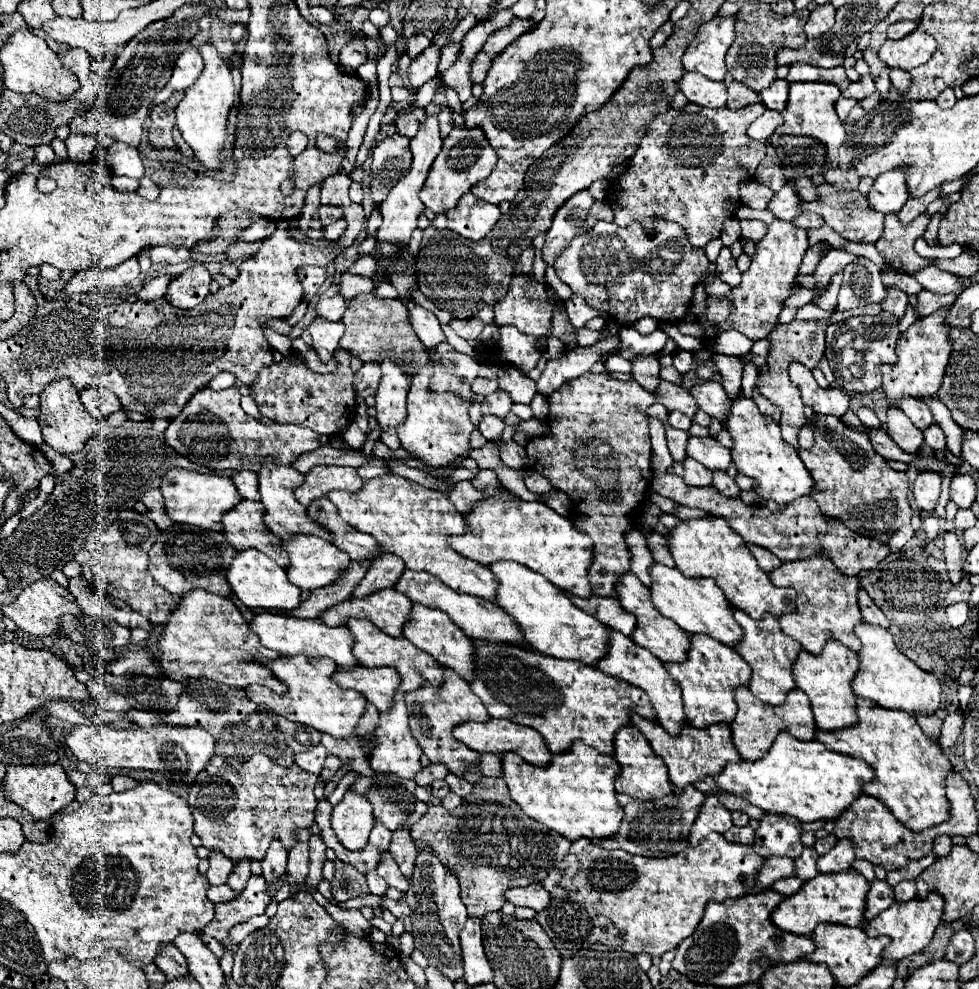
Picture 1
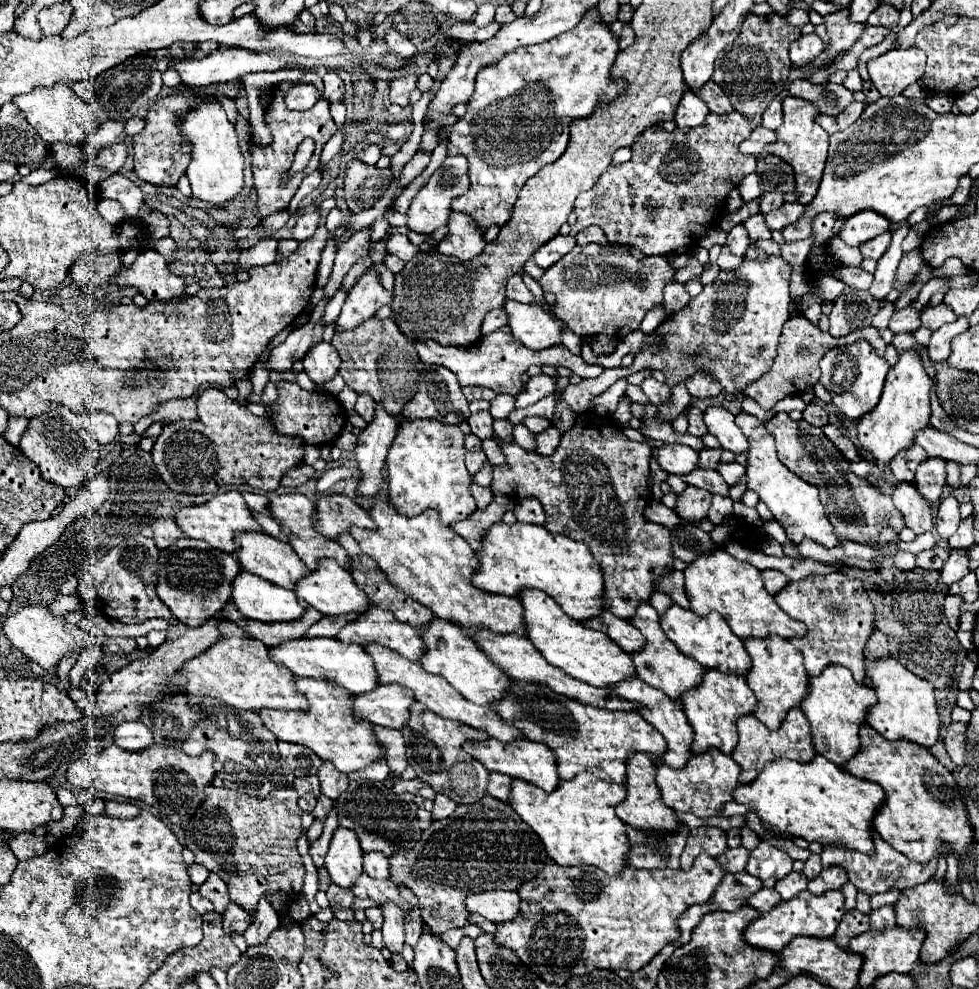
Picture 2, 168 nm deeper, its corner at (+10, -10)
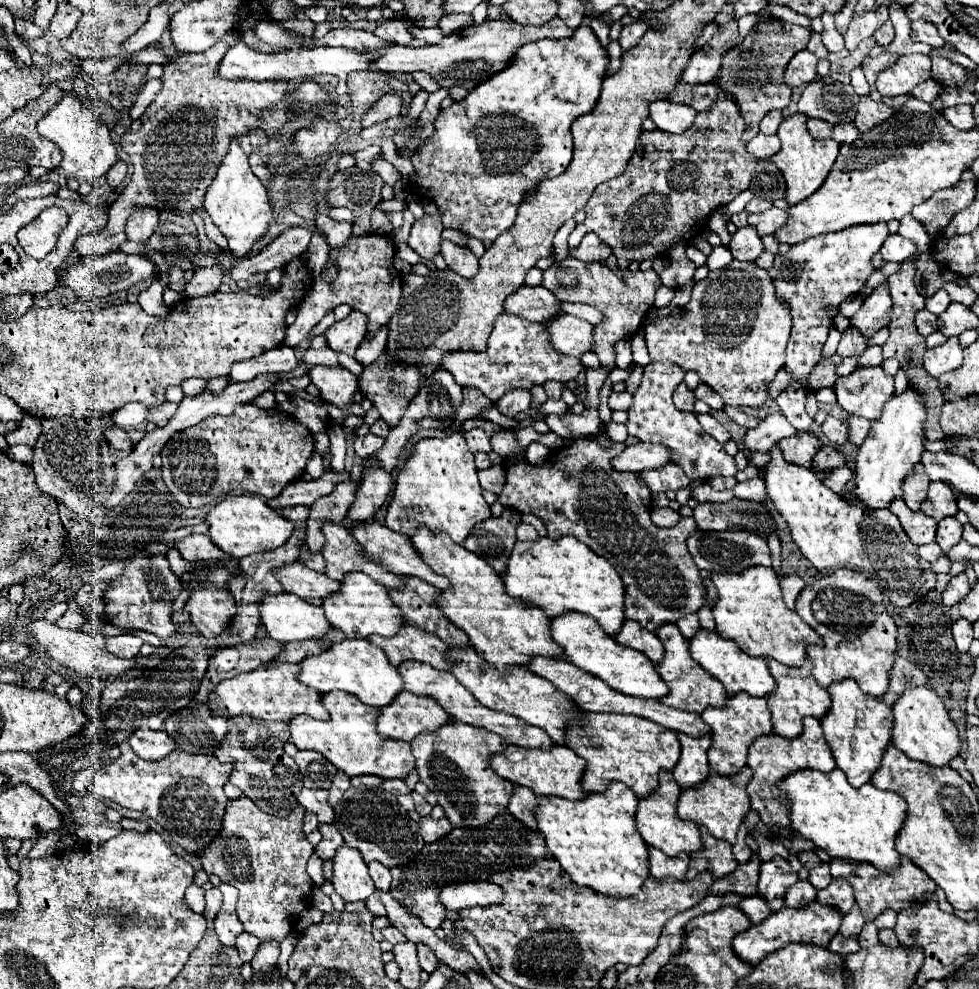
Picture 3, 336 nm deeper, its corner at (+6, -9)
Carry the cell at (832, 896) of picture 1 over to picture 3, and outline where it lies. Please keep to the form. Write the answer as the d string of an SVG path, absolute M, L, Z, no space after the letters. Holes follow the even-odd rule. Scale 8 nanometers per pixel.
M814 901L812 905L806 905L802 909L784 907L782 911L772 913L760 925L752 925L748 931L738 933L738 937L734 937L734 953L738 953L738 957L746 959L748 965L758 965L766 955L778 951L780 947L784 947L788 943L806 943L806 945L826 947L830 943L830 939L838 933L840 923L842 923L842 915L836 913L832 907L820 905L818 901Z

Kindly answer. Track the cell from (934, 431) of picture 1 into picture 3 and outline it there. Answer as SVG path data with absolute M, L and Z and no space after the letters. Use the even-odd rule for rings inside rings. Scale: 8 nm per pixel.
M934 481L930 483L930 489L928 489L928 497L926 501L922 503L920 511L936 521L942 521L944 517L950 517L950 515L956 515L958 513L958 507L956 507L956 495L954 491L950 489L948 483L944 481Z

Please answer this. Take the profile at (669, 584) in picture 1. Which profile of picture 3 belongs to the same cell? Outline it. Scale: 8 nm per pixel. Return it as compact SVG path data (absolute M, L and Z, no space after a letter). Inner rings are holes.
M700 629L696 633L696 637L690 639L690 653L692 653L694 661L698 661L712 677L716 677L724 685L724 689L730 697L734 697L738 693L748 693L752 697L766 697L776 689L776 681L770 675L766 659L750 657L750 655L742 653L734 641L726 641L718 633Z

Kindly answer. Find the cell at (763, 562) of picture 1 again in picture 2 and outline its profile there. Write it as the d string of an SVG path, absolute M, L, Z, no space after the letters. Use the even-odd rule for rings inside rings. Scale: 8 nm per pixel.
M762 570L762 578L764 578L764 586L766 586L766 590L774 596L776 592L780 592L790 580L782 574L782 572L778 572L778 570Z

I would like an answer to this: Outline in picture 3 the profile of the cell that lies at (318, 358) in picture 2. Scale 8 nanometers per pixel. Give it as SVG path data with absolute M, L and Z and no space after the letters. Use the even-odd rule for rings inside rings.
M314 367L310 369L312 383L320 389L320 397L324 403L336 405L342 411L348 411L354 403L354 395L358 391L358 379L344 367Z

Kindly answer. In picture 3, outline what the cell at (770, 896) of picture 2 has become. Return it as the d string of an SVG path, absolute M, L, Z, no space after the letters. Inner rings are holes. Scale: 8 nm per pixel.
M746 897L744 901L742 901L742 905L738 905L744 913L746 913L746 917L750 917L750 921L756 925L756 923L762 923L768 915L770 915L770 909L768 909L768 905L766 905L766 901L762 899L762 897Z

